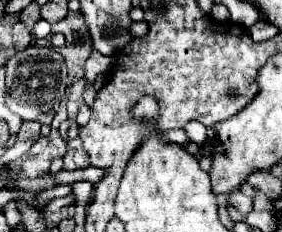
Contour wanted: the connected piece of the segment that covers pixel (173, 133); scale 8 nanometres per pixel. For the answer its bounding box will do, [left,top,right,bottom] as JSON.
[163,129,189,145]

